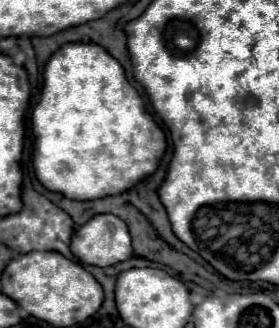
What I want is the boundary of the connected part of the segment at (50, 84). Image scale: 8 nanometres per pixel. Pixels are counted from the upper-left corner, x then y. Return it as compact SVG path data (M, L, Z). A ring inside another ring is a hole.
M67 43L53 53L43 77L41 101L31 113L35 135L33 167L43 187L75 201L93 201L121 195L157 171L159 161L167 151L165 133L143 109L143 101L127 81L119 61L103 47L95 43Z

